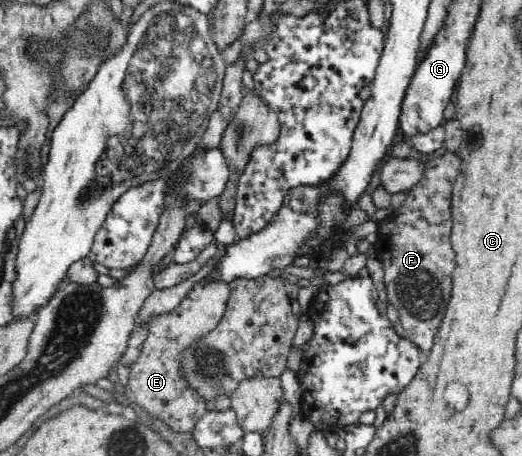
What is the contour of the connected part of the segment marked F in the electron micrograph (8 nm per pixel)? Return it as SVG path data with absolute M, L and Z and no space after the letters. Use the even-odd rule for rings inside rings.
M442 151L437 155L433 155L426 162L426 172L423 175L421 181L418 185L415 185L413 188L409 189L407 192L407 199L388 219L378 222L378 238L374 243L375 246L375 258L381 261L383 265L383 283L386 286L386 292L388 294L387 302L392 305L392 307L397 311L398 318L401 320L401 324L405 331L407 331L407 339L417 347L422 352L431 350L434 344L434 337L441 325L441 320L445 315L446 304L450 298L451 288L452 288L452 272L456 267L456 252L450 244L450 236L452 231L452 210L451 210L451 201L452 201L452 188L454 182L457 180L457 177L460 173L461 166L461 157L456 153L449 153Z

